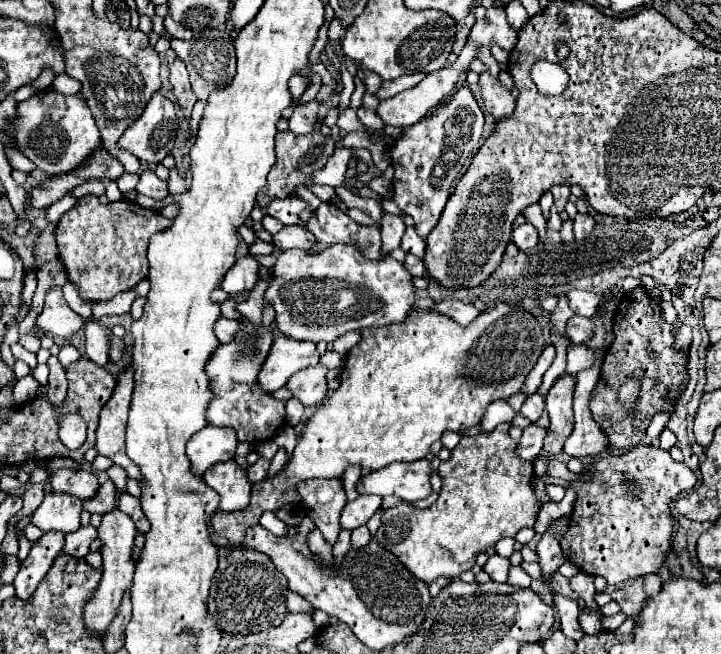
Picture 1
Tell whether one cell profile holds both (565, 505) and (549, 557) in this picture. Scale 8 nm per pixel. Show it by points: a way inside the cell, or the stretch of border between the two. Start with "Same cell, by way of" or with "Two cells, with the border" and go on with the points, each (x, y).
Two cells, with the border (542, 533), (548, 529), (552, 520), (558, 519), (560, 516), (564, 516), (564, 514), (570, 515)

